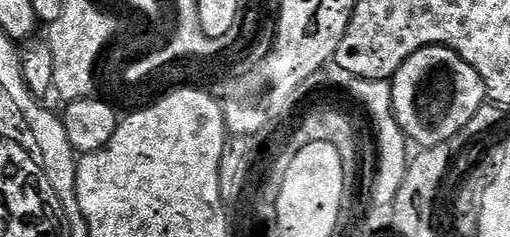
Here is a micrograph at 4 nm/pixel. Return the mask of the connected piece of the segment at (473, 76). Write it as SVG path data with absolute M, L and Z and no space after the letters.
M425 47L412 53L389 84L395 121L409 142L419 143L417 146L422 149L456 137L487 102L486 86L480 73L447 47Z

